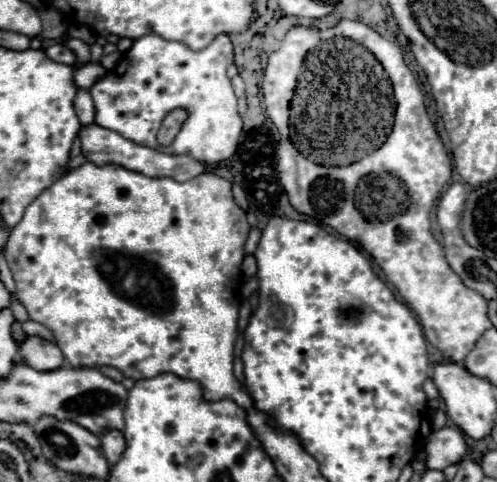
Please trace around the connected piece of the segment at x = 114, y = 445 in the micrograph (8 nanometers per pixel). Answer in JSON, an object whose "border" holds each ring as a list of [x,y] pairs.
{"border":[[[107,430],[99,436],[99,440],[101,440],[101,448],[103,448],[109,464],[115,464],[121,458],[121,452],[125,450],[123,434],[119,430]]]}

